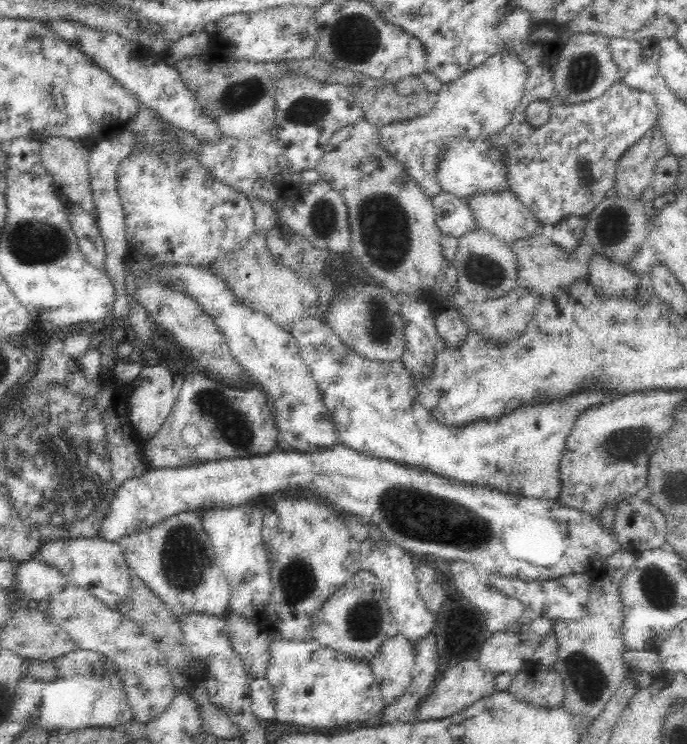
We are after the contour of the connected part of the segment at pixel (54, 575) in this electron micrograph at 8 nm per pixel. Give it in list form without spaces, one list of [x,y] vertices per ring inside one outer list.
[[[39,557],[16,564],[15,576],[17,589],[37,601],[49,598],[68,583],[58,568],[42,562]]]

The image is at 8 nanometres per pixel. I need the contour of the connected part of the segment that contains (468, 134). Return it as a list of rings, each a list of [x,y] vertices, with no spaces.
[[[507,49],[493,54],[478,68],[442,85],[435,95],[433,108],[424,116],[380,125],[381,147],[400,161],[408,175],[420,185],[420,189],[432,198],[442,191],[435,172],[446,144],[456,138],[486,140],[488,136],[502,132],[511,123],[514,111],[522,100],[527,78],[528,69],[519,56]]]

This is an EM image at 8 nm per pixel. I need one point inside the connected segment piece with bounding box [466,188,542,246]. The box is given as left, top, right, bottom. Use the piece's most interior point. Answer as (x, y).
(501, 213)

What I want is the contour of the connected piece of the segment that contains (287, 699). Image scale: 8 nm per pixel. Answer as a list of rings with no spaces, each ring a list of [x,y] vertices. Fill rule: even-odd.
[[[274,639],[265,678],[273,690],[275,719],[281,724],[334,728],[374,718],[384,708],[371,663],[320,644],[316,639]]]

